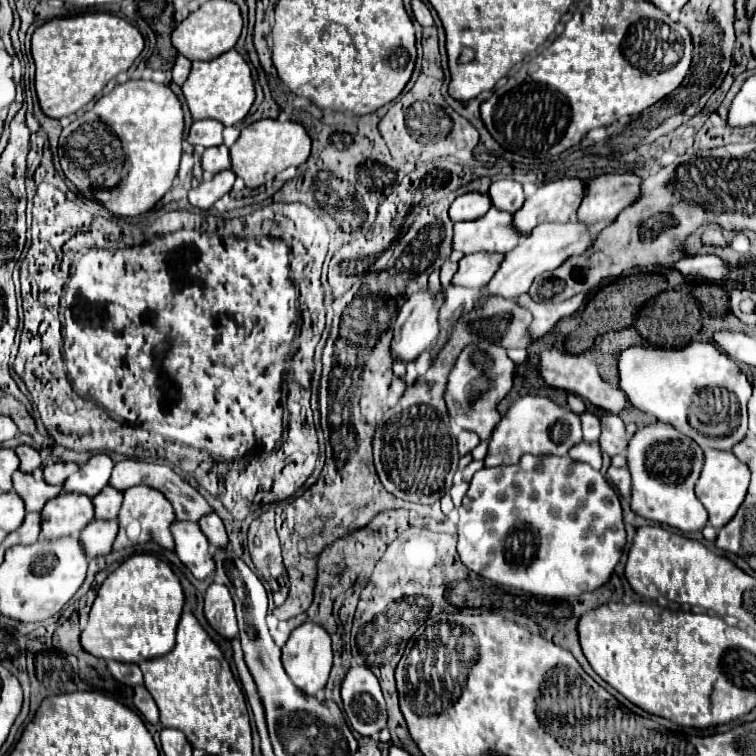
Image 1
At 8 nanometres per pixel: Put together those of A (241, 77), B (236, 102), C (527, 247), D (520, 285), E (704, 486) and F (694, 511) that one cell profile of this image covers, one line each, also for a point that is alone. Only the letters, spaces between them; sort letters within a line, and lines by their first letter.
A B
C D
E
F

